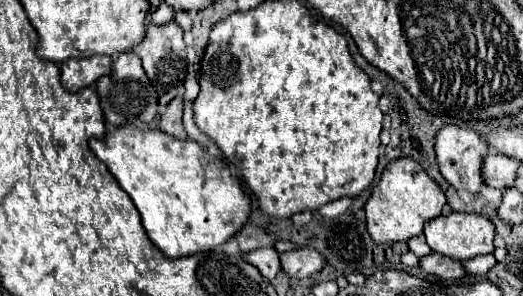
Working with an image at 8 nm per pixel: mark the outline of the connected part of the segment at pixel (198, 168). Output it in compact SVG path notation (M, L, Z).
M126 124L114 128L112 132L106 132L106 136L102 138L90 138L88 146L94 156L108 166L120 188L132 198L134 206L142 216L142 224L146 228L148 238L170 258L212 250L230 240L248 220L250 196L240 188L238 178L230 174L224 160L206 154L198 142L176 140L164 134L162 130L140 130L136 126Z

